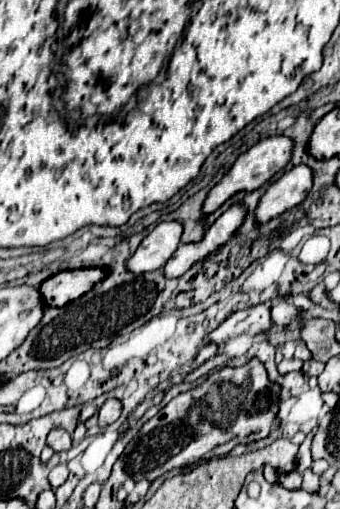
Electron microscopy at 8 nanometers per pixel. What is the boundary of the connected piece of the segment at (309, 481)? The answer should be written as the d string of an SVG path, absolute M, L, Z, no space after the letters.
M304 471L304 481L302 481L302 489L308 493L318 493L318 475L314 475L312 471Z

